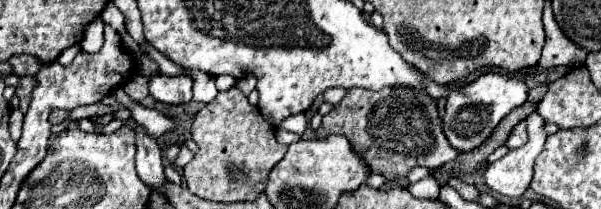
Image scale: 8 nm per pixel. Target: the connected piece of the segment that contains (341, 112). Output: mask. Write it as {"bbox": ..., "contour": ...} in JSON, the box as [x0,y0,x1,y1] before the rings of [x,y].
{"bbox":[317,88,459,182],"contour":[[[353,88],[333,112],[323,116],[317,138],[331,134],[347,136],[355,152],[371,164],[375,174],[385,174],[401,182],[415,166],[437,170],[457,158],[459,152],[447,142],[437,116],[437,102],[427,94],[411,92],[411,88],[383,88],[379,92]]]}

